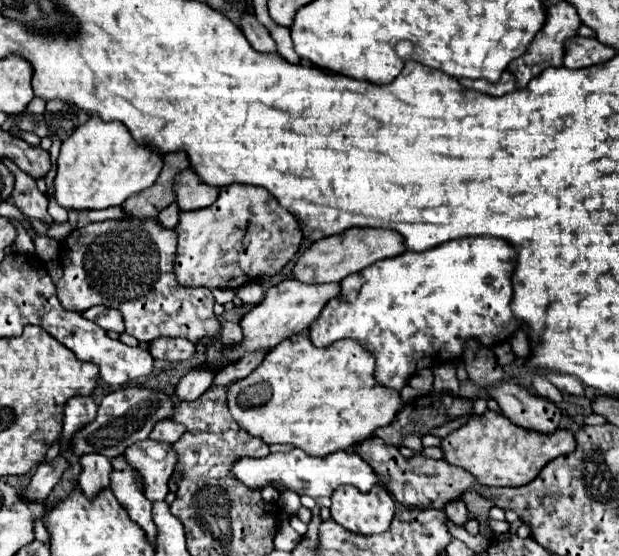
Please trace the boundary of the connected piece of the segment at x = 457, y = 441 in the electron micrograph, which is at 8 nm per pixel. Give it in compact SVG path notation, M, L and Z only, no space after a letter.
M487 410L481 416L471 416L467 424L453 430L441 440L439 448L443 450L443 460L465 468L483 486L525 486L535 480L543 466L553 458L571 454L575 450L575 438L569 430L557 430L557 434L523 430L511 424L505 416Z

